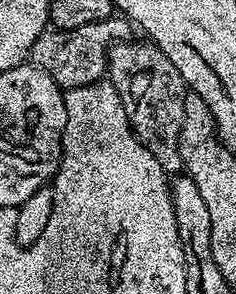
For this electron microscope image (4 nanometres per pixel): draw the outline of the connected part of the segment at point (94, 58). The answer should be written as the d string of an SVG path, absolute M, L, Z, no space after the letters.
M122 17L92 21L92 25L83 25L80 29L68 29L67 31L47 29L40 33L40 37L36 37L36 41L30 50L29 62L33 66L44 69L44 73L48 73L48 77L52 77L52 81L56 81L58 86L63 89L96 83L107 74L107 55L111 47L116 41L129 40L132 35L130 31L132 32L131 24Z

